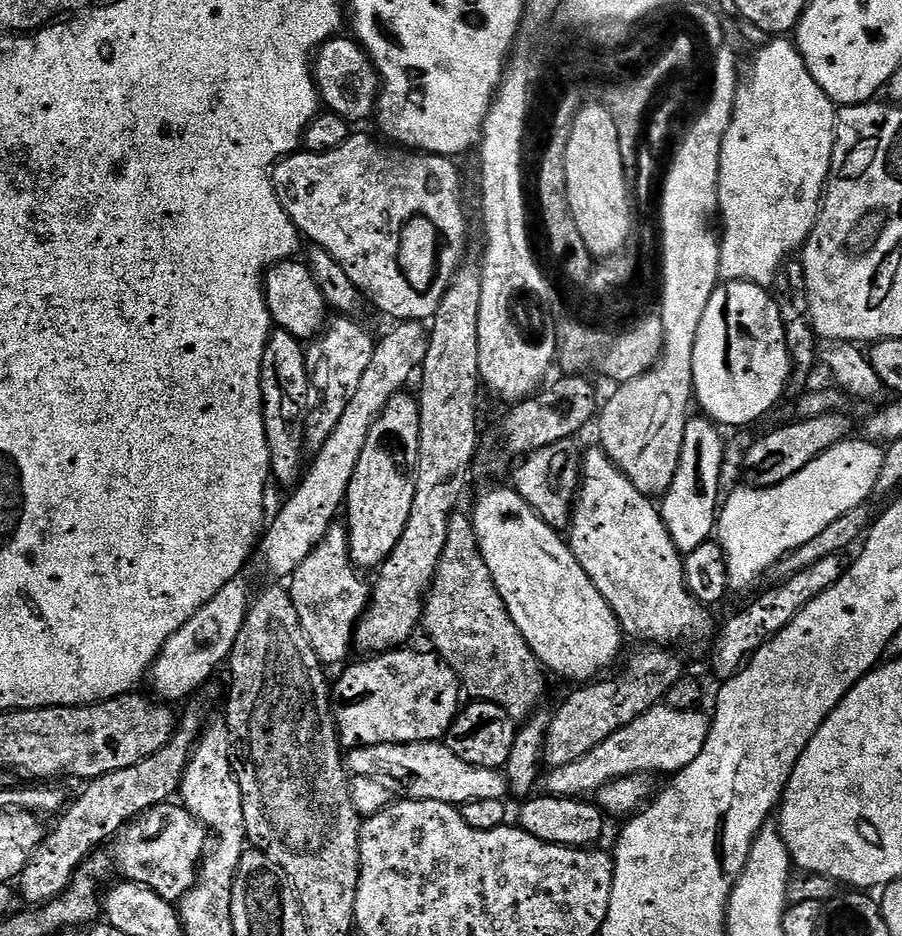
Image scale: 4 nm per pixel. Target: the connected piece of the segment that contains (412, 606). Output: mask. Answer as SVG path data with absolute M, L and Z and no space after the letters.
M457 272L452 285L446 290L442 302L438 306L436 315L430 321L429 350L426 352L423 367L418 372L418 381L420 380L420 392L418 399L420 401L420 457L416 467L416 489L414 490L414 502L410 506L410 518L402 538L398 538L398 546L388 555L387 560L380 565L378 575L380 581L374 584L370 592L370 603L364 609L364 615L360 617L360 623L356 626L354 644L357 649L361 648L364 654L379 654L381 652L391 652L405 647L404 644L416 632L416 627L421 627L424 618L424 602L428 594L428 589L432 587L432 580L436 577L436 571L442 558L442 550L446 550L446 534L450 530L450 518L457 511L460 499L464 496L464 491L468 488L468 475L472 472L472 463L476 460L476 391L481 391L482 381L480 379L480 363L478 362L478 306L482 306L482 282L480 274L462 274Z

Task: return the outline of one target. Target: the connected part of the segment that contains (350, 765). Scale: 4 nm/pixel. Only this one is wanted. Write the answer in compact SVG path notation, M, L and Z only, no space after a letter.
M444 742L353 748L347 753L346 767L352 776L378 776L393 785L401 784L403 795L410 800L433 800L463 806L482 798L504 800L510 792L510 781L501 769L479 768L470 762L462 762L462 758L450 751Z

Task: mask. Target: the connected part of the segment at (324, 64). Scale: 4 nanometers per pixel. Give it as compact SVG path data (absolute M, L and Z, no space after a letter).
M333 38L320 45L314 56L314 79L323 107L347 122L364 120L377 111L382 91L382 77L367 52L355 39Z

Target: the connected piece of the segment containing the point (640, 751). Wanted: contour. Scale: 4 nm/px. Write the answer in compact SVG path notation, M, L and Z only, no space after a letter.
M657 706L646 714L634 718L622 730L610 734L606 742L594 746L590 754L586 754L578 762L570 762L566 766L558 766L547 773L549 796L567 796L580 798L589 792L595 794L602 786L623 776L637 774L653 774L652 772L681 772L698 754L702 754L702 746L706 746L709 717L700 710L683 712L667 706Z

